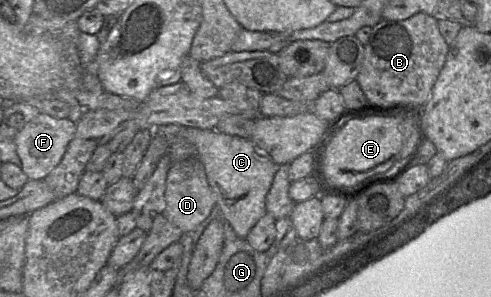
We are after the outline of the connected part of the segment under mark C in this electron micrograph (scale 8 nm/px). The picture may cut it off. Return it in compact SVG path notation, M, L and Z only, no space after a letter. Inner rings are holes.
M162 124L154 129L154 134L163 135L168 143L174 138L184 138L194 144L197 156L203 163L208 183L216 196L216 203L221 208L225 218L231 224L238 236L245 238L256 223L267 213L266 197L272 185L278 166L250 139L232 136L214 130L205 130L191 126L177 124Z

